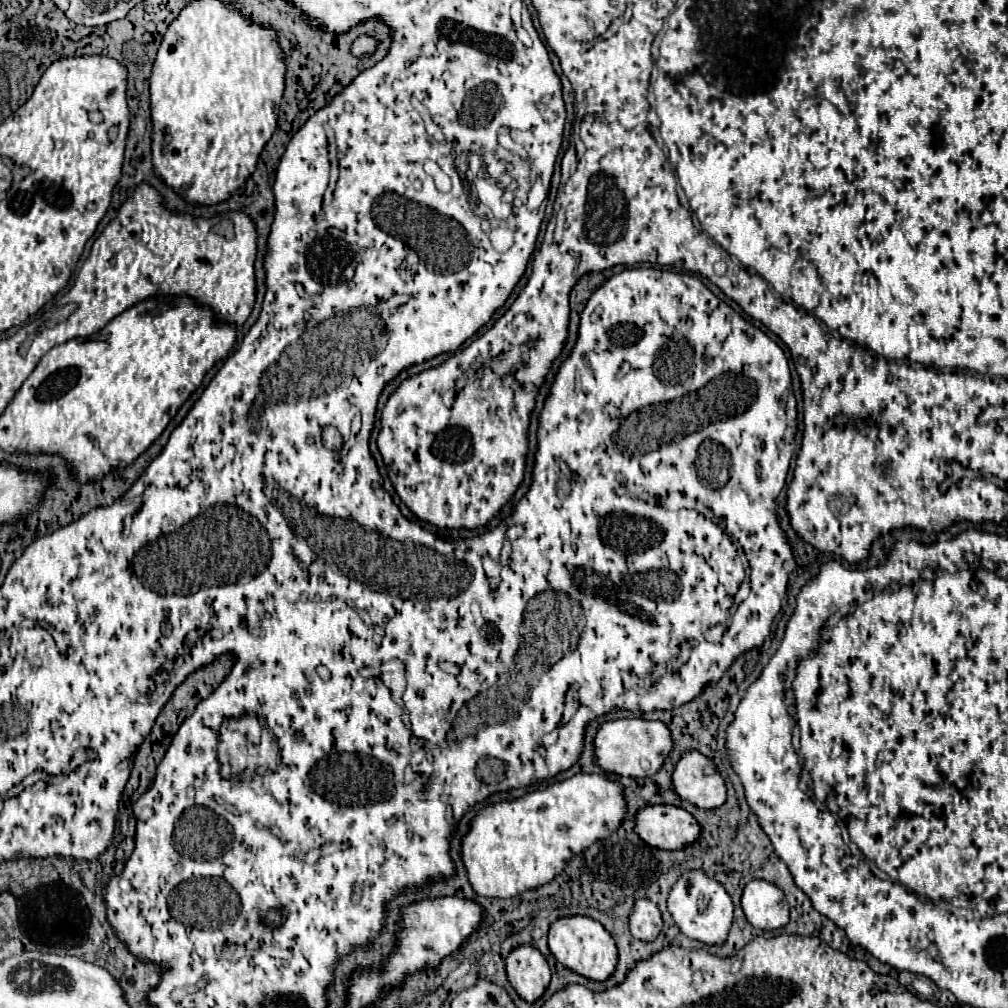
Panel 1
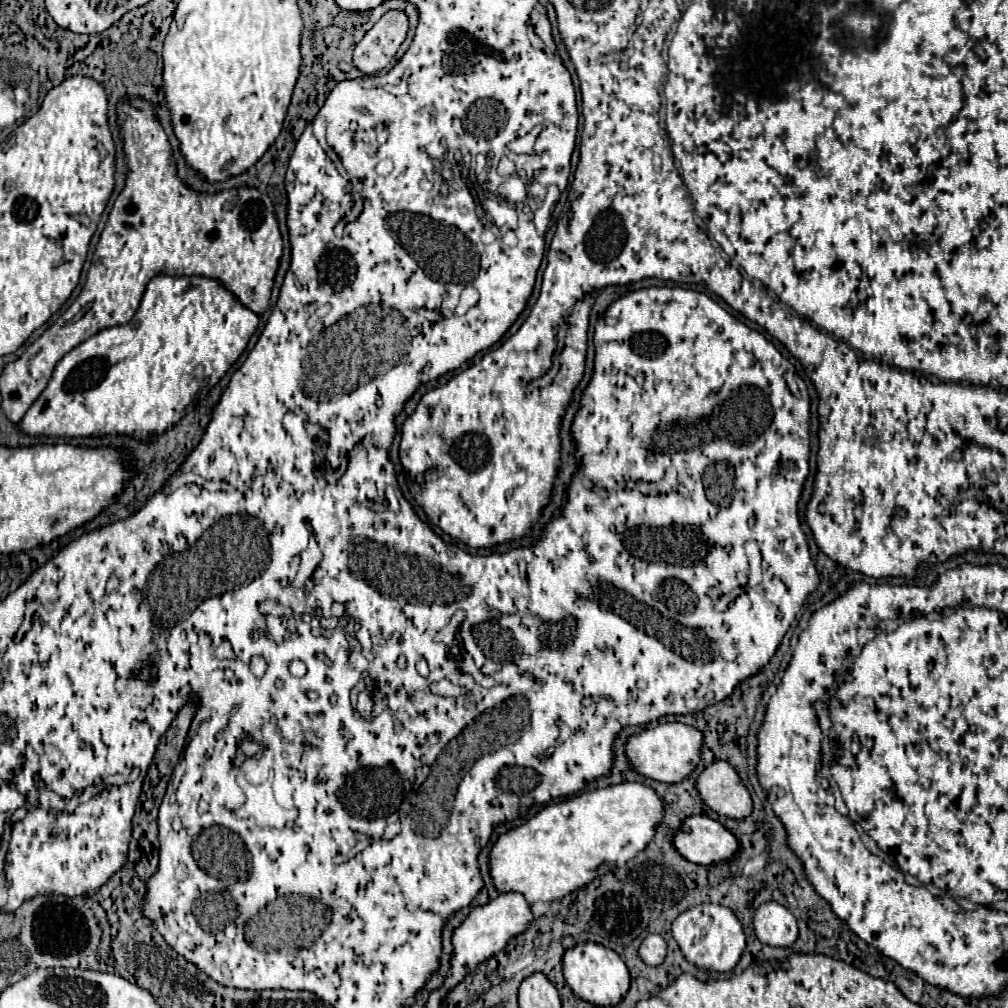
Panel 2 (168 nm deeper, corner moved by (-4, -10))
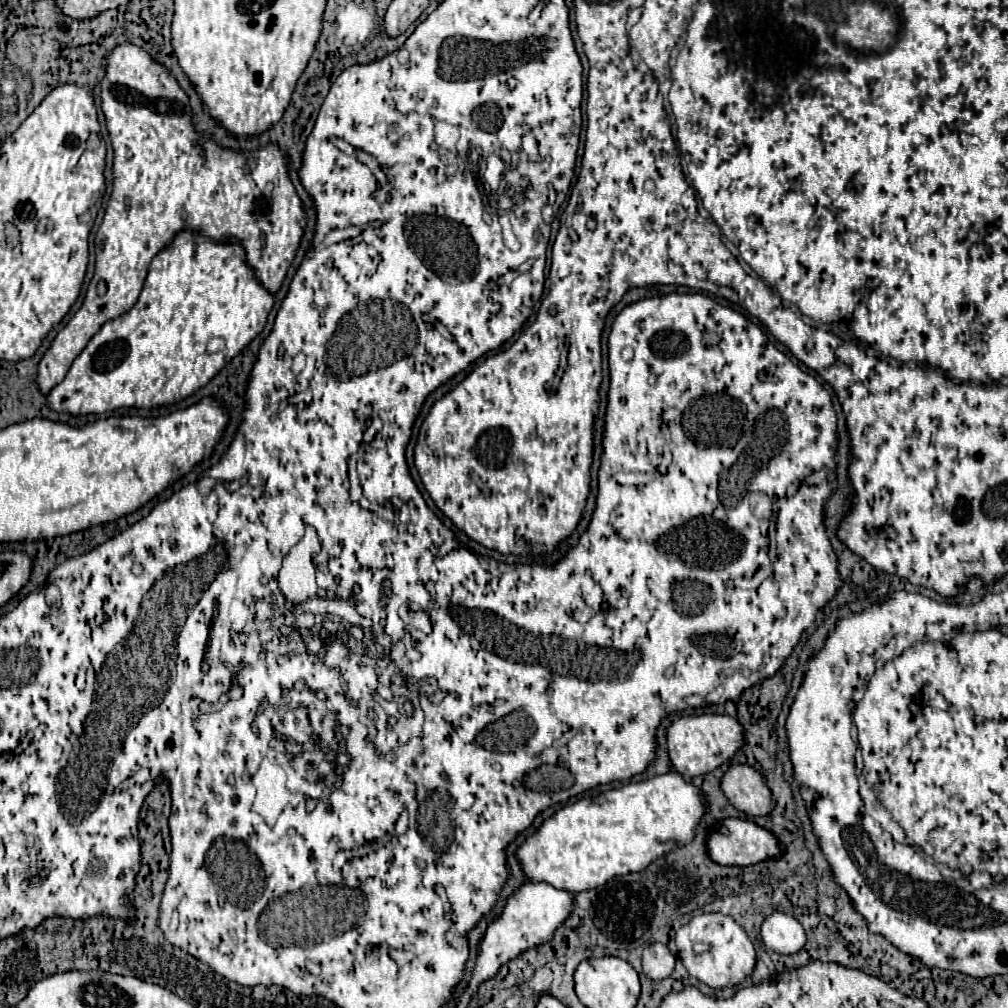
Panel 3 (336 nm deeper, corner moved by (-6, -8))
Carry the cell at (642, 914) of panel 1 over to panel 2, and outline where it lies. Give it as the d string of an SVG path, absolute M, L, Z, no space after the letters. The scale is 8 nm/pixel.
M650 934L642 940L640 948L638 948L638 956L650 964L650 966L658 966L662 964L664 956L666 956L666 940L660 934Z

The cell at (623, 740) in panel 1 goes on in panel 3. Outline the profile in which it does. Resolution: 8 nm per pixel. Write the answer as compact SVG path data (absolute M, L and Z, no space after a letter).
M702 714L702 716L684 716L670 724L668 728L668 752L672 768L686 778L708 774L728 762L744 746L744 728L732 716L722 714Z

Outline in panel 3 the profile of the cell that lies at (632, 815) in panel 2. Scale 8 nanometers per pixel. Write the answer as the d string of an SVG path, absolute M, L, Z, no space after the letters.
M668 772L602 792L602 802L582 798L564 806L518 848L518 858L528 880L582 892L616 876L642 872L662 854L692 842L704 812L706 794L682 774Z

